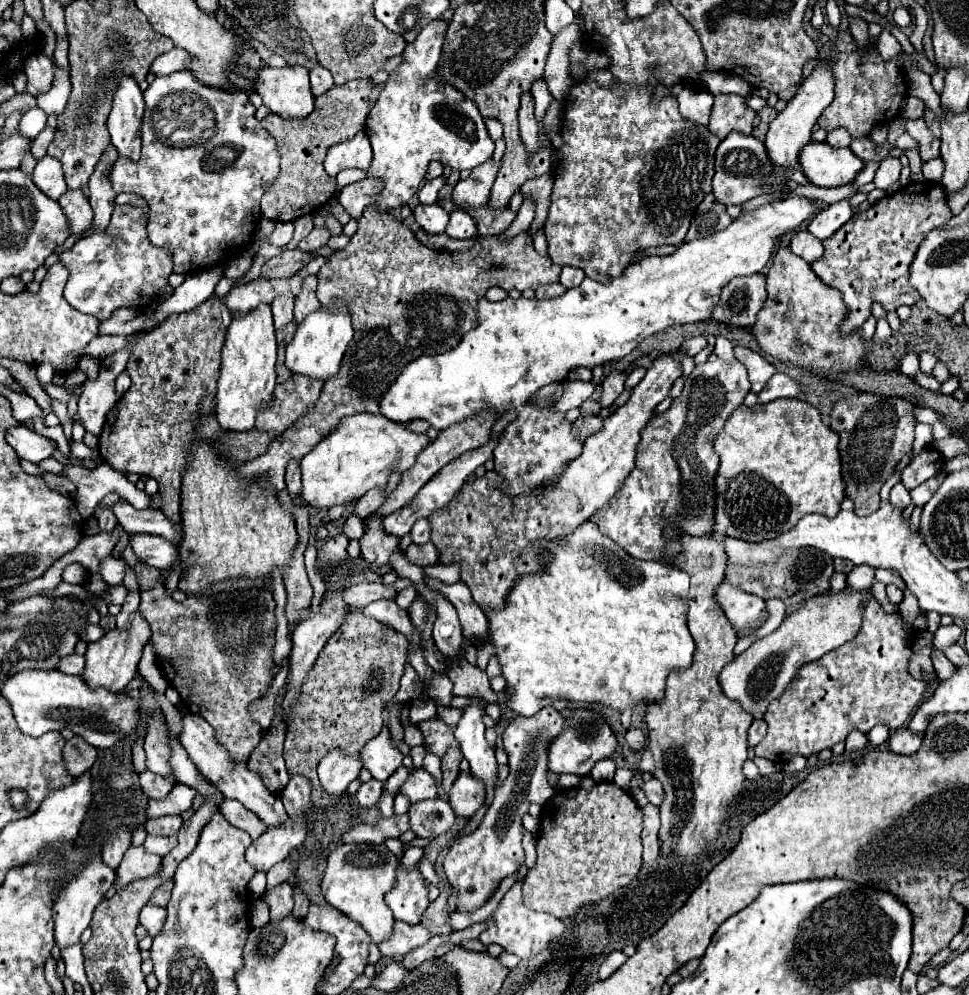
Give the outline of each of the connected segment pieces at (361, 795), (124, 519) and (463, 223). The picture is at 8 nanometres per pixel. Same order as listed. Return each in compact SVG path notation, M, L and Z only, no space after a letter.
M369 780L369 782L361 784L361 788L359 788L359 792L355 796L357 796L361 808L369 808L369 806L373 806L373 804L379 802L381 794L383 794L383 782Z
M119 502L111 510L127 534L153 534L167 538L173 544L181 542L183 524L173 524L161 510L137 510L129 502Z
M457 210L451 214L451 220L447 224L445 230L447 236L457 238L457 240L465 240L465 238L473 238L477 234L477 226L475 220L465 212L465 210Z

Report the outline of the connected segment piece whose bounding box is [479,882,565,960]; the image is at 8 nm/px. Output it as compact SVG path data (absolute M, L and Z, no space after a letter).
M515 882L505 892L497 910L485 920L487 928L479 934L479 940L485 946L499 944L505 952L511 952L511 954L519 956L521 960L527 960L527 958L543 952L551 942L555 942L563 934L565 924L555 916L549 916L549 914L543 914L543 912L531 912L529 908L525 908L525 904L521 900L521 886L523 886L521 882Z

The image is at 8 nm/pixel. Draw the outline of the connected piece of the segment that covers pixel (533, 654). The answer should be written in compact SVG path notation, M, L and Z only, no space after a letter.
M585 522L581 524L581 528L577 528L577 532L573 532L573 536L567 536L561 544L547 544L541 542L543 548L547 548L551 552L551 562L545 564L545 570L539 574L525 574L517 580L513 592L507 598L507 606L505 610L497 610L497 612L487 612L489 618L489 636L491 642L497 648L497 658L499 664L503 668L503 676L507 680L507 692L509 692L509 702L507 706L521 716L533 716L535 712L539 712L545 706L551 706L555 700L577 700L577 702L587 702L587 704L605 704L617 712L623 712L625 708L639 708L645 710L649 704L653 702L661 702L665 698L665 680L669 676L671 670L685 670L693 664L693 652L695 652L695 642L691 638L691 632L687 628L687 594L689 594L689 576L687 572L671 566L671 564L663 564L663 562L645 562L645 560L637 560L627 556L625 550L617 548L617 544L613 544L613 540L609 540L607 536L601 536L601 532L597 530L597 526L593 522Z

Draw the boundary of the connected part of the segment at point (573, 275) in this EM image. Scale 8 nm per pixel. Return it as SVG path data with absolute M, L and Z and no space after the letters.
M565 266L565 268L561 270L561 280L559 280L559 282L561 282L565 288L575 288L577 284L583 282L583 278L585 278L585 274L583 274L579 268Z

